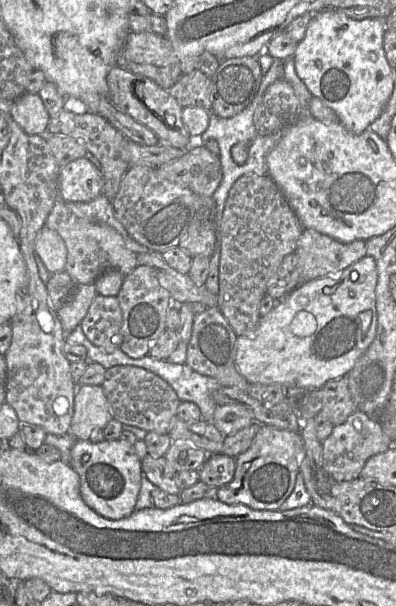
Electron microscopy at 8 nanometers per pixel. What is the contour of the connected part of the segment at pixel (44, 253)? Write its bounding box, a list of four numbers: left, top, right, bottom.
[34,227,67,274]

